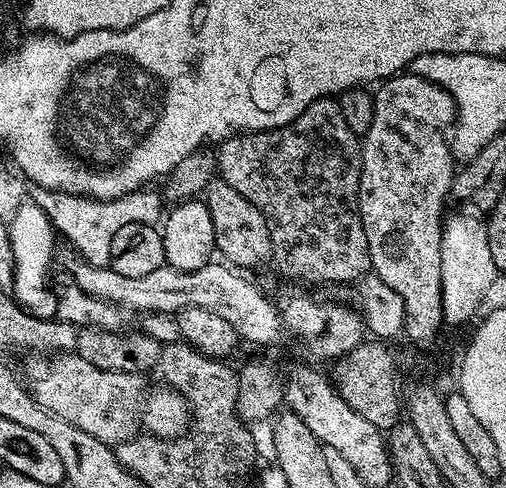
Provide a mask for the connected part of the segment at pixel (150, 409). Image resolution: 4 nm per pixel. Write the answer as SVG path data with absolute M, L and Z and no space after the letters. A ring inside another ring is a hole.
M70 350L63 356L52 357L50 364L36 369L34 381L29 381L28 388L34 401L47 412L64 418L64 422L84 430L84 434L92 434L92 438L105 444L129 440L137 435L138 429L163 438L173 437L181 429L178 427L182 424L182 408L184 412L182 395L165 386L150 388L145 380L137 372L102 370L92 362L84 362L77 351Z

